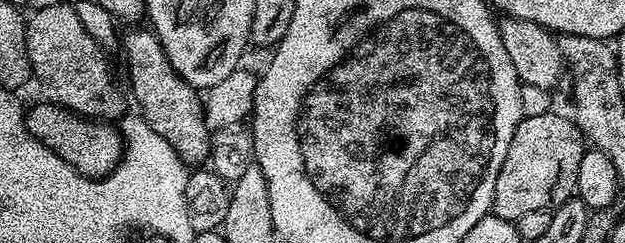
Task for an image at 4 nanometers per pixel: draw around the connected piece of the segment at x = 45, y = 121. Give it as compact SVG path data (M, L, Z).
M42 100L32 110L26 111L27 127L37 140L45 144L65 164L69 164L86 178L103 178L121 161L125 139L114 125L94 118L80 118L64 106L51 100Z

